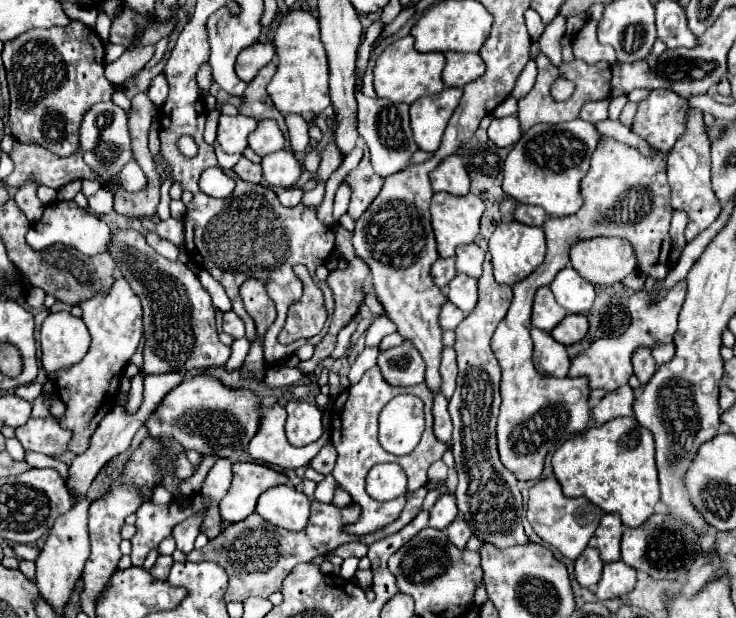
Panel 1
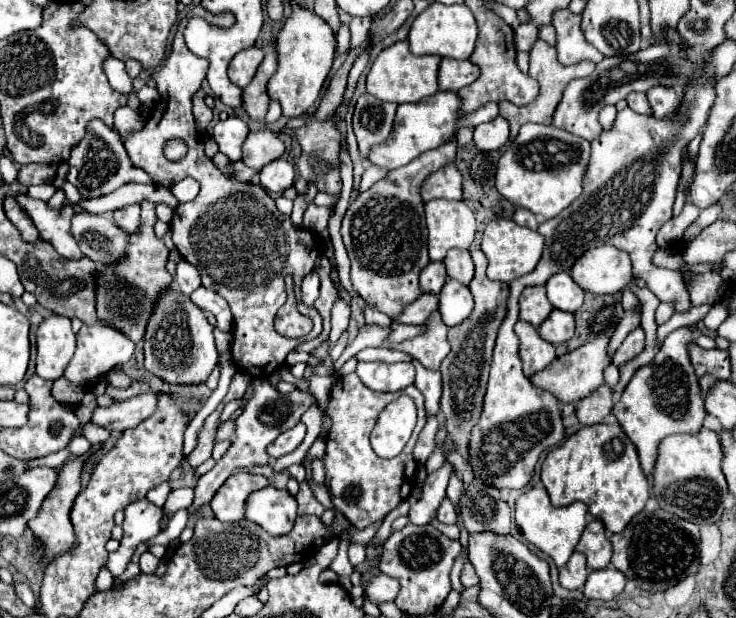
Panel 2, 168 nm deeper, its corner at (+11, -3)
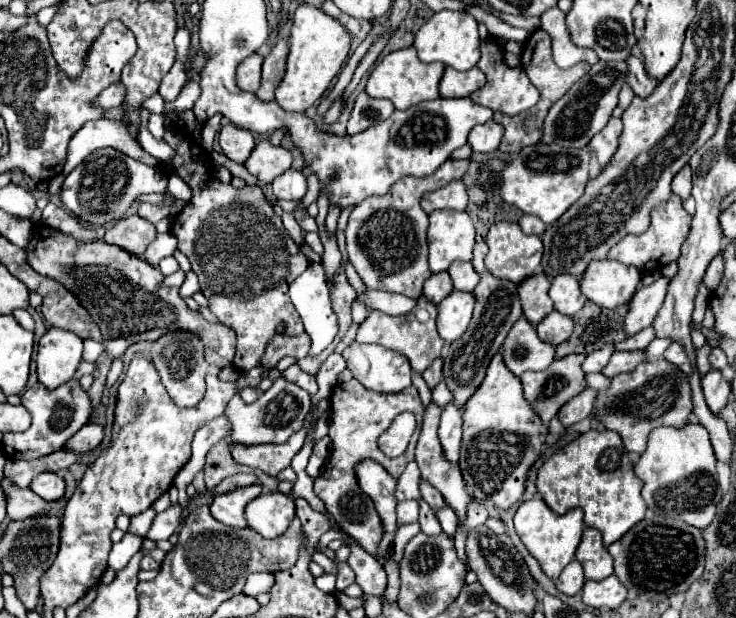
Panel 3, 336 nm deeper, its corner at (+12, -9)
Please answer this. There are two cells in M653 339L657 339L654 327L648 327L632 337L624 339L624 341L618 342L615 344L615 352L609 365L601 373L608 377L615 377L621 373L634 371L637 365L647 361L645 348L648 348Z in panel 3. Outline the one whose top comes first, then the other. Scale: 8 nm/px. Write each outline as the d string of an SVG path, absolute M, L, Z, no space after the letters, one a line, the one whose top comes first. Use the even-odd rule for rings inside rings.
M654 327L644 328L636 335L615 344L615 350L633 351L635 349L645 349L648 348L653 339L657 339Z
M635 349L633 351L617 351L613 353L609 365L601 371L603 375L615 377L621 373L634 371L637 365L647 361L647 352L645 349Z

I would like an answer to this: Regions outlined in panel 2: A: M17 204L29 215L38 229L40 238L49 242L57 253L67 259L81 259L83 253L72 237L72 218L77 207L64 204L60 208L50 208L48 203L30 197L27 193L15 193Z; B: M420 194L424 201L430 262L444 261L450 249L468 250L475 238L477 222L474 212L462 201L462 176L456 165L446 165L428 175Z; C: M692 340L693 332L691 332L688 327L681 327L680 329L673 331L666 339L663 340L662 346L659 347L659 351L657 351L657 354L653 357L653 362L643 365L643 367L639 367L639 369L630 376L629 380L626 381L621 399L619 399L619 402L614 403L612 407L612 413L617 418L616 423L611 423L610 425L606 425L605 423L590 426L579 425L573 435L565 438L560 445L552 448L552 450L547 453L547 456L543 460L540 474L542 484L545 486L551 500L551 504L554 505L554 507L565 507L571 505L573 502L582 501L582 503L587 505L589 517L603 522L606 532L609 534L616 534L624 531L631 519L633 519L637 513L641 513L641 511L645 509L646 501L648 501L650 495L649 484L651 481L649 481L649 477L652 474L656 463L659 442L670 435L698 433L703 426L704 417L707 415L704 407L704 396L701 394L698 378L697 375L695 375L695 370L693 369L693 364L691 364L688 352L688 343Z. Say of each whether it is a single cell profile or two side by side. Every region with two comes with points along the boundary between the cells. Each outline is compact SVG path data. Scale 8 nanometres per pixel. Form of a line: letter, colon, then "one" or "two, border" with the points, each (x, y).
A: one
B: two, border (461, 200), (432, 198), (424, 202)
C: two, border (617, 421), (636, 450), (640, 468), (648, 477)

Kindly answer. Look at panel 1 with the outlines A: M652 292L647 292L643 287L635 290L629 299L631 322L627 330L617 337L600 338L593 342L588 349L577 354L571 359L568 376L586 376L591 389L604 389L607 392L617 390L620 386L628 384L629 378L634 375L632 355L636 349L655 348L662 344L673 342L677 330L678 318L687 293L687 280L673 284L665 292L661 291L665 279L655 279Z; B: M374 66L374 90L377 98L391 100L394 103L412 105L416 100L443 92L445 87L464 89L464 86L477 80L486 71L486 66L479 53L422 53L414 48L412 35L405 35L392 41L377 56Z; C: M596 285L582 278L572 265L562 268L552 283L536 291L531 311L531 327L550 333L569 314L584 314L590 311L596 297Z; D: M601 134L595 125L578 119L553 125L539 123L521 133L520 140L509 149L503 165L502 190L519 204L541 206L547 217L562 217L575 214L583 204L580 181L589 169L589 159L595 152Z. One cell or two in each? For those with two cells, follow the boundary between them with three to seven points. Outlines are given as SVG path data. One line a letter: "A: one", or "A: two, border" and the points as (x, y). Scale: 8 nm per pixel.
A: one
B: two, border (444, 53), (445, 63), (440, 77), (445, 86)
C: two, border (549, 285), (548, 287), (555, 300), (567, 312)
D: one

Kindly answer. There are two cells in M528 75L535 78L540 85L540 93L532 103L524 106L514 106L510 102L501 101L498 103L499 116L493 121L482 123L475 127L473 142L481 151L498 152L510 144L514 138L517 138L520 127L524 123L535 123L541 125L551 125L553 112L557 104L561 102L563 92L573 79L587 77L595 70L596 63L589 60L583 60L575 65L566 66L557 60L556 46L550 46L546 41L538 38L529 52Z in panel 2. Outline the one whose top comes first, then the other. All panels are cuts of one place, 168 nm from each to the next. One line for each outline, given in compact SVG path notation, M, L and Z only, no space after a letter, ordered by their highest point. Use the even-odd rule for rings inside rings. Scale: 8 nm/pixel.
M538 38L529 52L528 65L528 75L531 78L535 78L540 85L538 97L536 97L532 103L528 103L528 105L524 106L514 106L507 101L498 103L499 116L504 117L505 120L509 122L509 140L511 141L514 140L514 138L517 138L520 127L523 126L524 123L551 125L553 112L555 111L557 104L561 102L563 92L565 92L569 82L573 81L573 79L584 78L587 77L587 75L590 75L590 73L595 70L596 63L589 60L583 60L575 65L563 65L557 60L556 46L550 46L549 43Z
M497 116L493 121L475 127L473 142L481 151L498 152L510 144L510 126L504 117Z

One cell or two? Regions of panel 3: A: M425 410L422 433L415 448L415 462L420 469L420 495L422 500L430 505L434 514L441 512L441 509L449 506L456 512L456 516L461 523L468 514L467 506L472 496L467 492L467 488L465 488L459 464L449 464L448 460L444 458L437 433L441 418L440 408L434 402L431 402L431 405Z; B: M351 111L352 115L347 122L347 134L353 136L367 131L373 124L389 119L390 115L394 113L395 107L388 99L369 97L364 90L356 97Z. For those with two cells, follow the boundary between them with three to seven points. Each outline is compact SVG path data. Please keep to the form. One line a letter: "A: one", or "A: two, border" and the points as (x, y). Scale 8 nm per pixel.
A: two, border (420, 480), (431, 484), (441, 494), (447, 505)
B: one

